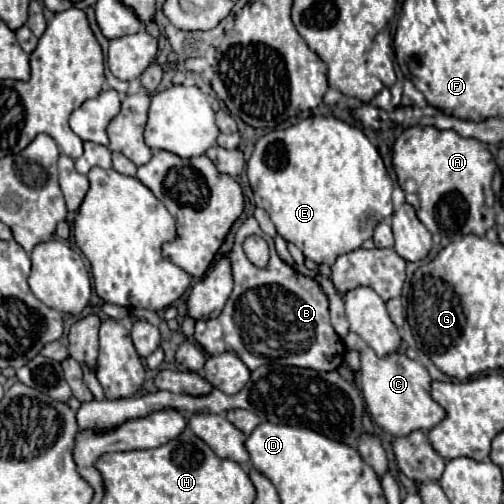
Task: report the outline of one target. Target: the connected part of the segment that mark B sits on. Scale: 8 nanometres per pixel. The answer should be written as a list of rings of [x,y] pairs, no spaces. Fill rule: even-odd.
[[[248,216],[236,232],[230,260],[234,270],[234,292],[226,300],[218,318],[196,322],[194,340],[204,348],[204,352],[210,356],[234,352],[250,370],[262,364],[300,366],[318,372],[338,370],[344,362],[346,348],[330,324],[326,296],[316,280],[302,276],[280,260],[272,238],[260,230],[254,216]],[[250,234],[262,236],[270,246],[270,260],[264,268],[254,266],[242,250],[242,242]]]

